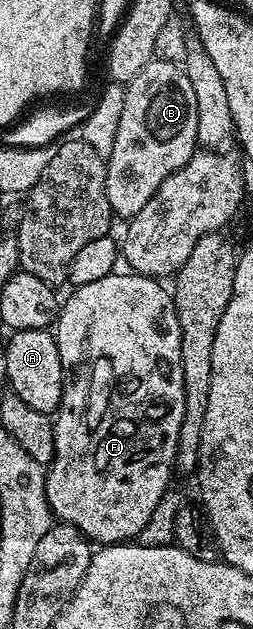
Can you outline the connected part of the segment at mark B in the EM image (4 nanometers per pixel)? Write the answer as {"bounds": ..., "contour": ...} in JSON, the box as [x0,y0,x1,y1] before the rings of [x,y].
{"bounds":[107,60,197,218],"contour":[[[150,60],[135,78],[125,85],[123,114],[119,114],[119,130],[111,154],[107,158],[107,198],[118,217],[132,218],[147,206],[151,194],[172,172],[178,172],[193,157],[197,142],[197,111],[195,90],[191,90],[191,78],[187,78],[184,67],[171,60]]]}

